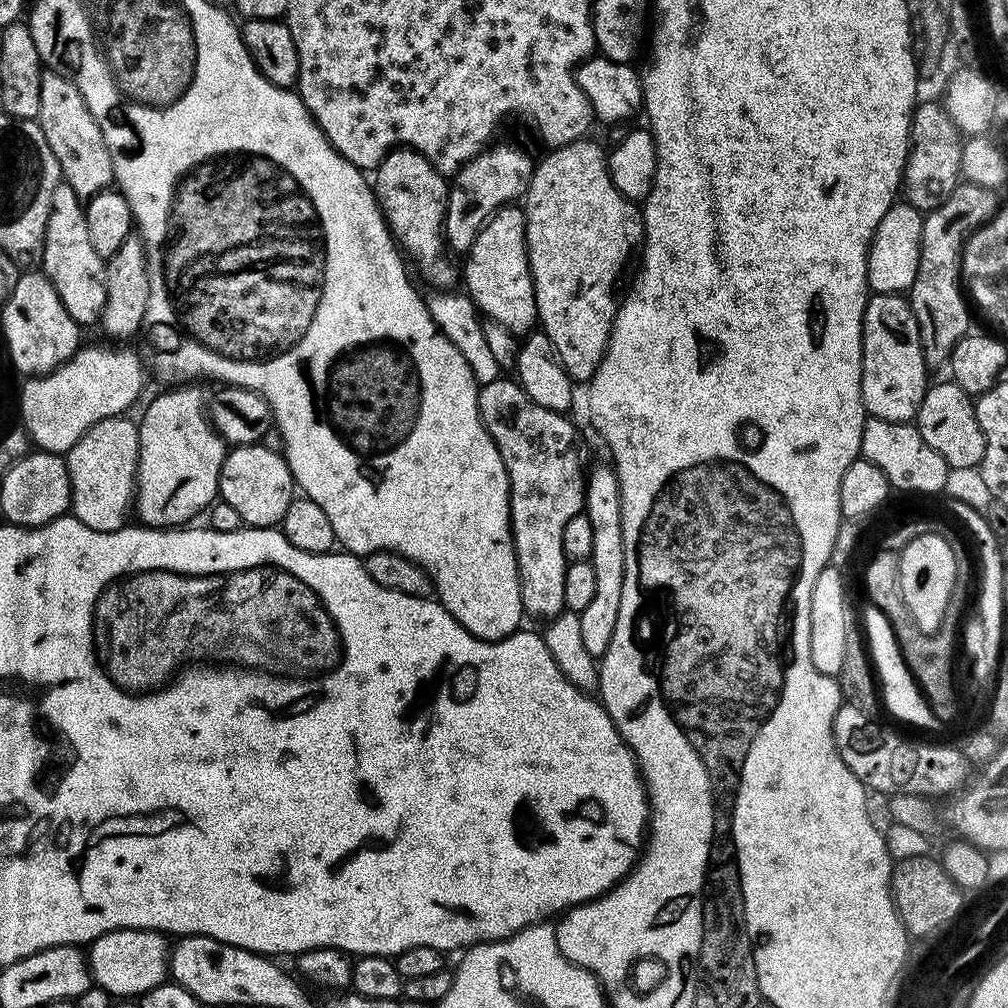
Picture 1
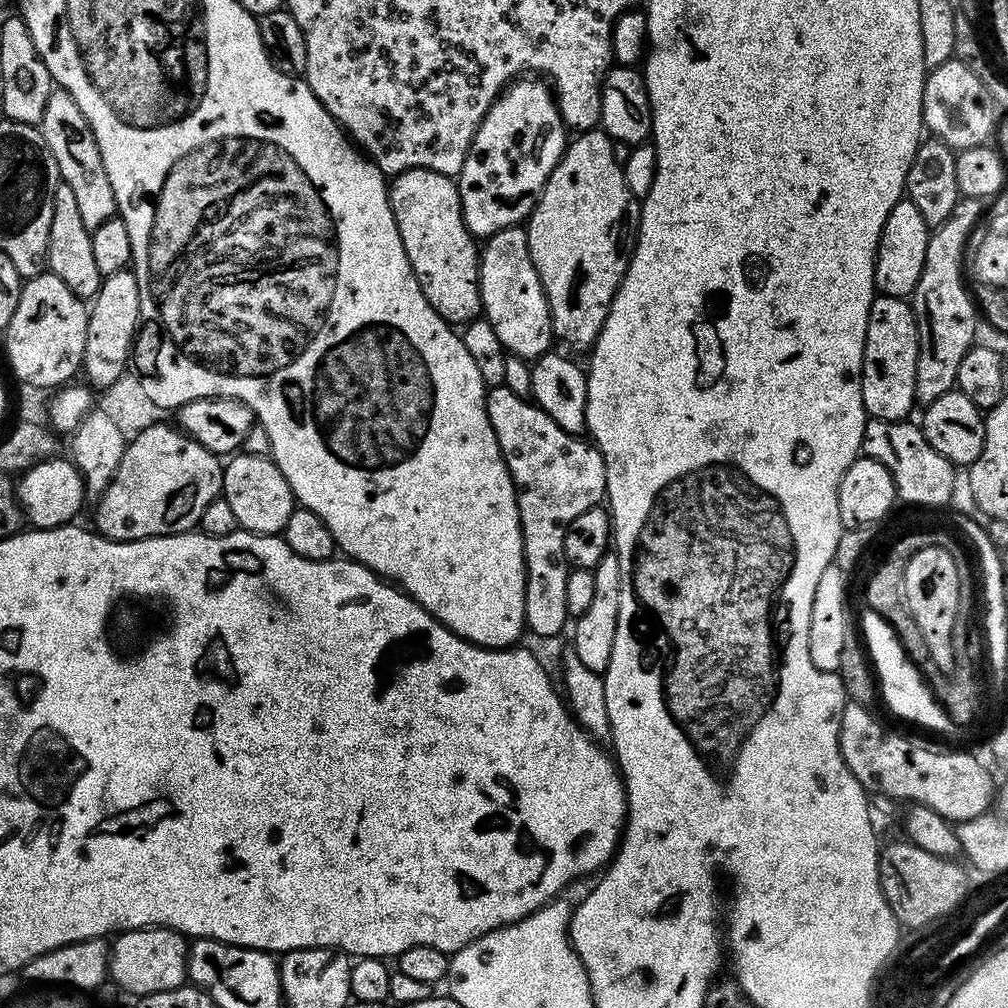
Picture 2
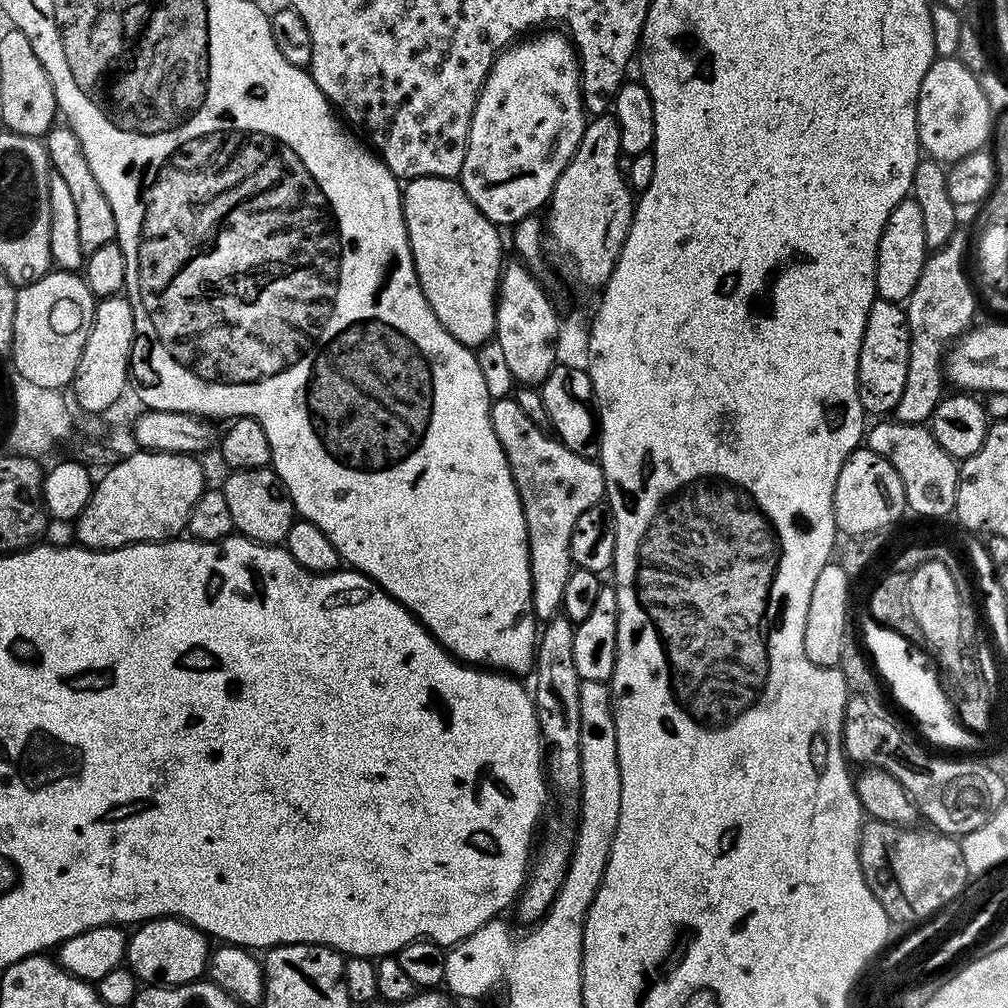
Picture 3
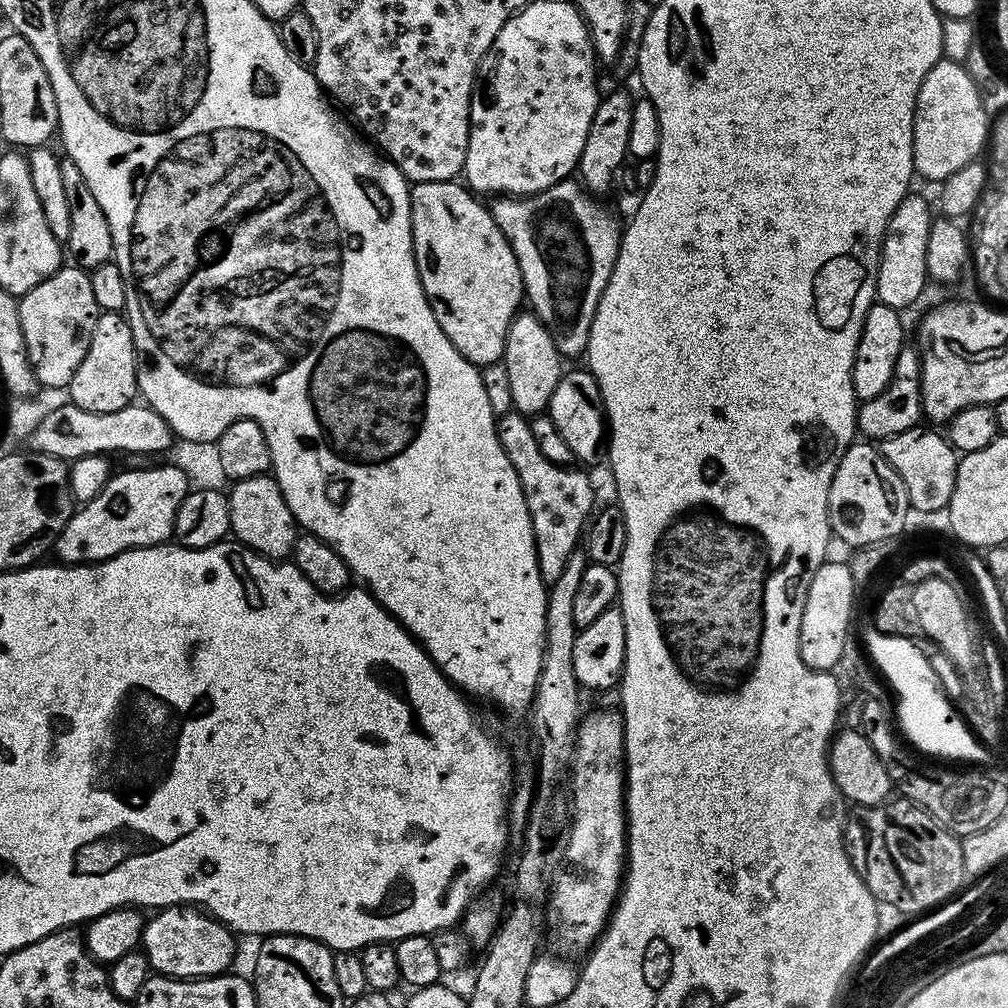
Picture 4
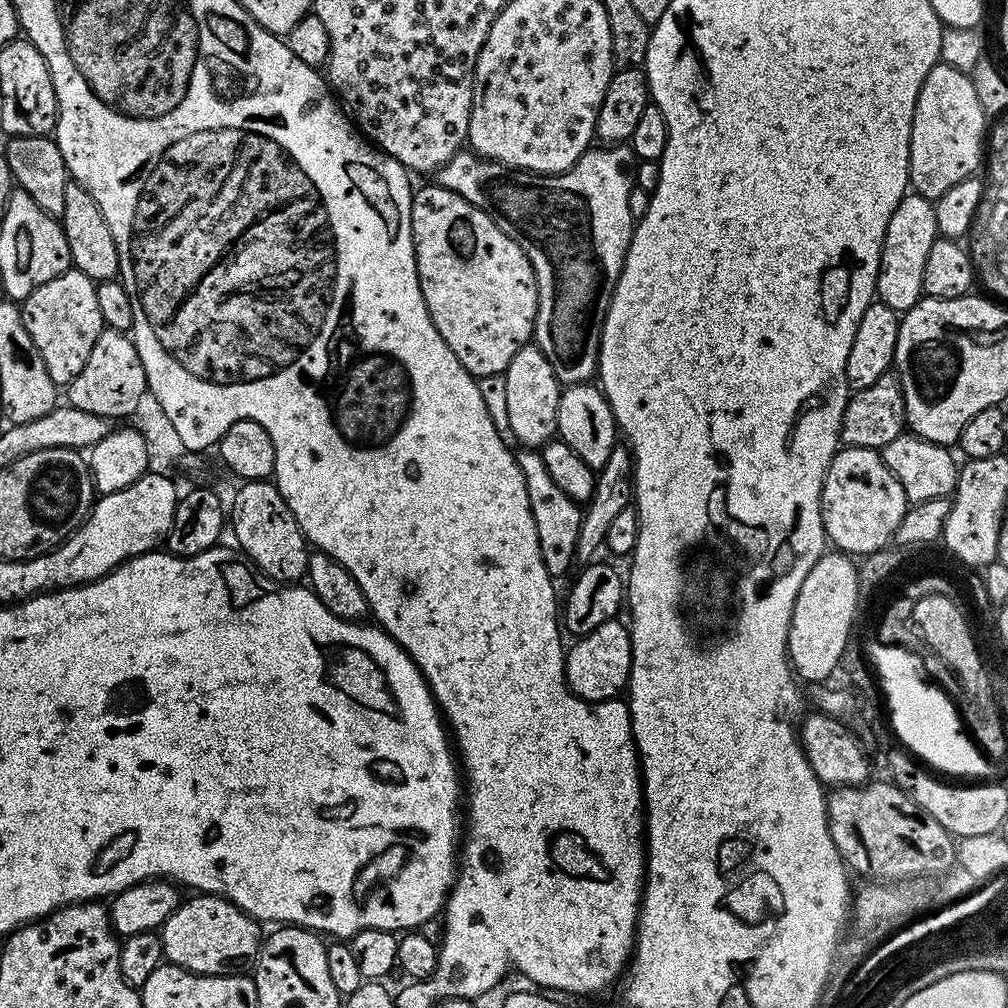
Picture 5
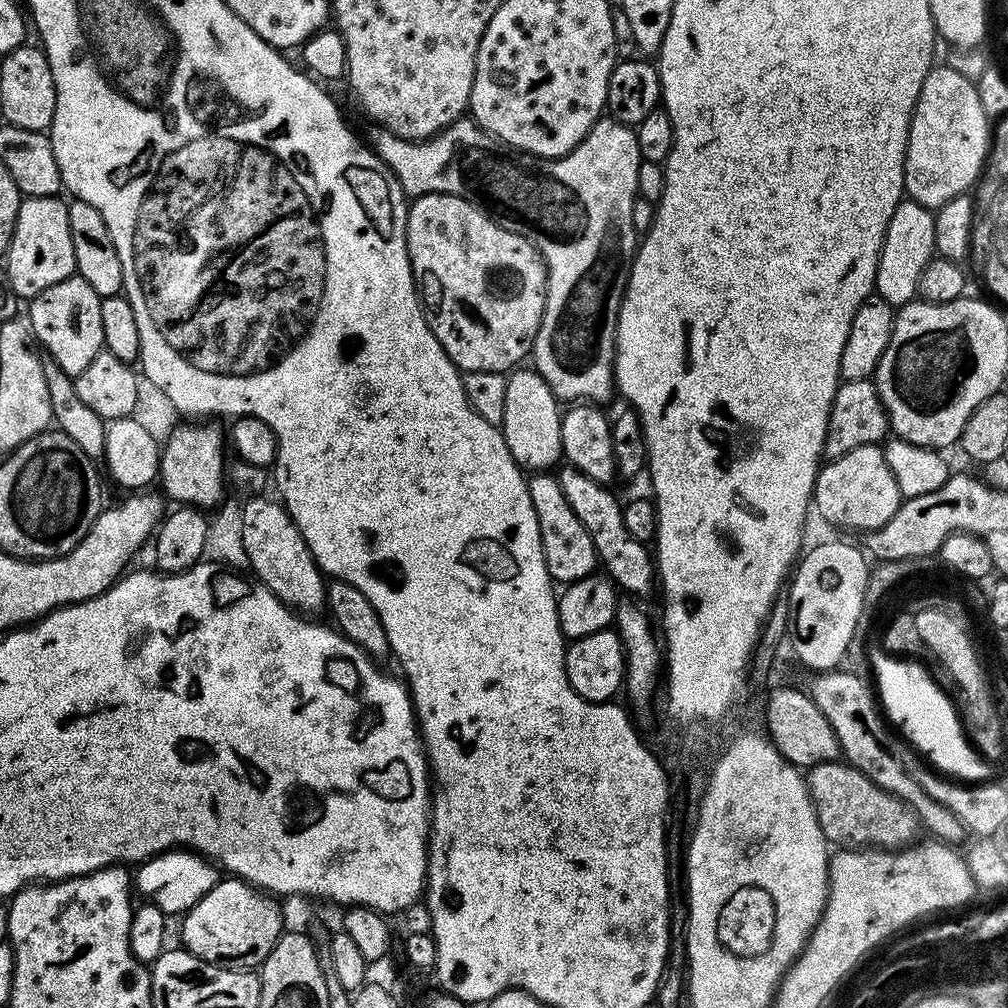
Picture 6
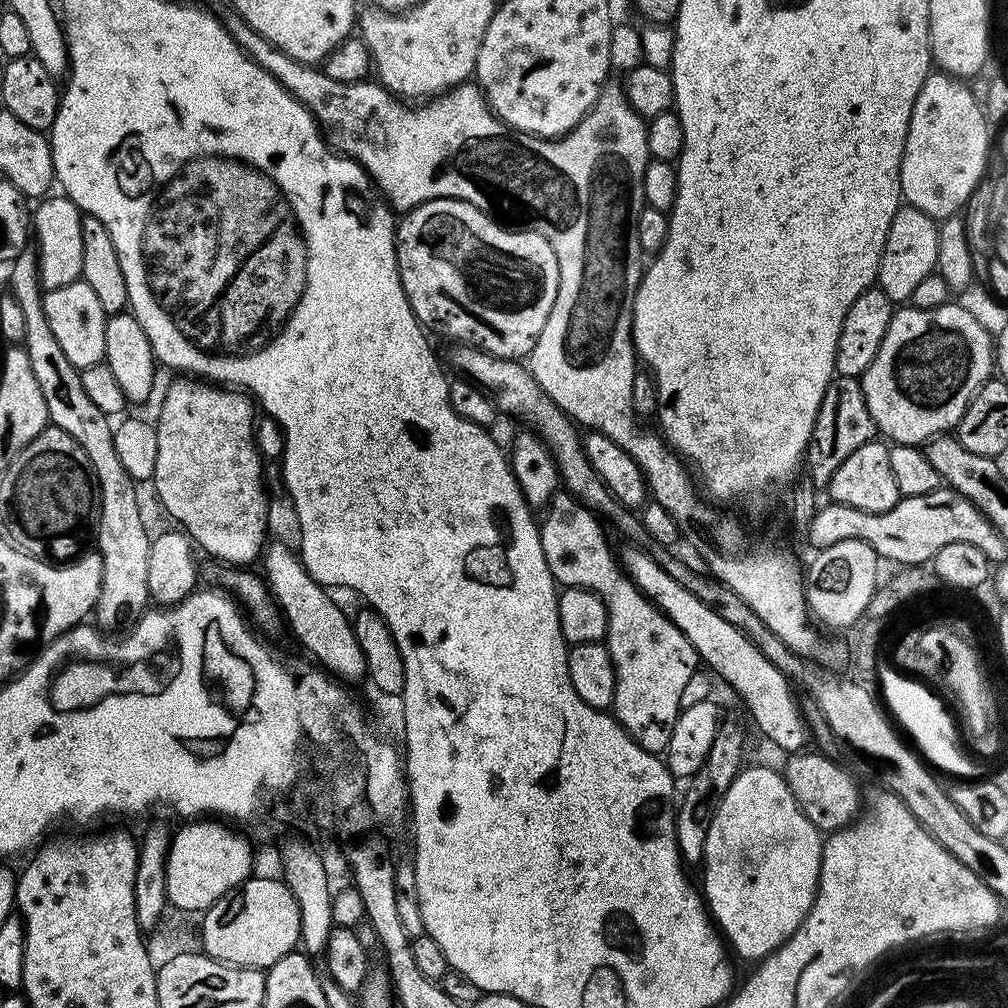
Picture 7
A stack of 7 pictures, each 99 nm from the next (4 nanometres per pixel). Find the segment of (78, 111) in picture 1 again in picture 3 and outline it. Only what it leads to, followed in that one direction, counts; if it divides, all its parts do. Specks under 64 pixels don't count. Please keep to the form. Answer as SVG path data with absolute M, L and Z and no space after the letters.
M53 126L46 133L46 147L51 171L62 174L70 195L74 198L82 250L87 254L98 250L98 246L113 243L116 238L114 210L110 210L110 202L106 202L106 194L102 194L98 178L94 178L94 173L90 171L90 162L86 162L86 154L82 154L82 142L78 142L78 134L74 134L74 130L67 126Z

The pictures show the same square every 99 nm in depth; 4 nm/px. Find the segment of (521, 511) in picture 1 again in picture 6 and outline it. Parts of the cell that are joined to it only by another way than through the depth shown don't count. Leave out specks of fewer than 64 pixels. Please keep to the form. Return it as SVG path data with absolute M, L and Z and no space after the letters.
M536 474L528 480L530 502L534 502L534 510L538 514L538 530L542 538L542 550L546 558L548 573L553 581L567 586L580 579L591 576L597 571L598 561L594 542L590 542L590 534L586 534L586 526L578 522L578 514L570 510L570 502L562 494L560 484L552 474Z

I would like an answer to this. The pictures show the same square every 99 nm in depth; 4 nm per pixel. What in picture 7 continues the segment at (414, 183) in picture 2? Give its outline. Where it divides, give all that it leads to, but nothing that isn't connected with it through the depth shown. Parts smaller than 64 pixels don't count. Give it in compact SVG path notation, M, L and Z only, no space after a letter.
M431 200L403 213L396 225L396 261L400 271L402 290L425 329L433 333L436 331L438 335L452 340L448 342L480 348L481 351L488 352L491 356L500 356L503 360L520 360L531 353L538 342L538 334L542 334L542 326L546 326L546 318L550 318L550 306L554 306L554 298L558 298L558 258L548 239L540 232L513 230L497 222L488 213L470 206L470 202L465 200Z

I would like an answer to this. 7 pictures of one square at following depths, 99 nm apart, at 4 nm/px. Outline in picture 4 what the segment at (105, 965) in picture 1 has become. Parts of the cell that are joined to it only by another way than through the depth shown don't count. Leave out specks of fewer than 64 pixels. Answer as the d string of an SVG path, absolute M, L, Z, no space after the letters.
M177 906L161 908L156 916L144 925L142 951L148 959L148 967L153 973L170 976L174 980L203 980L209 976L222 976L229 971L232 959L236 956L236 940L232 929L226 927L221 920L216 920L207 912L195 906Z

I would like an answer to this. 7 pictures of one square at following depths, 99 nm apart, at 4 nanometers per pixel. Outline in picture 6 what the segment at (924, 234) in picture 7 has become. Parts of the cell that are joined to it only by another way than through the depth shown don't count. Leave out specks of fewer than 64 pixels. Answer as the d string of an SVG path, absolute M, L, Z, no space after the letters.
M907 198L901 200L894 210L894 218L890 218L890 226L886 230L886 238L880 251L874 289L875 295L882 297L886 303L903 306L917 299L918 278L922 278L922 270L926 270L936 252L935 221L933 209L923 208L918 202Z

